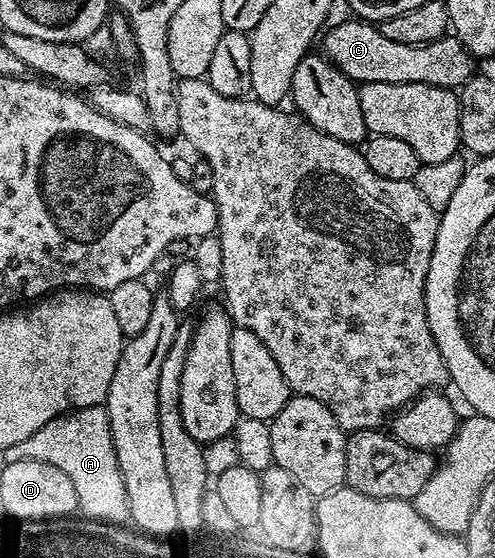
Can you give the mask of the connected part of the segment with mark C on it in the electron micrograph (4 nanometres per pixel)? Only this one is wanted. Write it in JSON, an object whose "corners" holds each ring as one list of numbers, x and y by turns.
{"corners":[[363,20,351,21,327,27,323,35,325,38,322,54,354,83,430,84,431,86,459,88,473,77,472,53,454,36,445,36,421,46,397,44,387,36,382,36,380,29,373,23]]}

